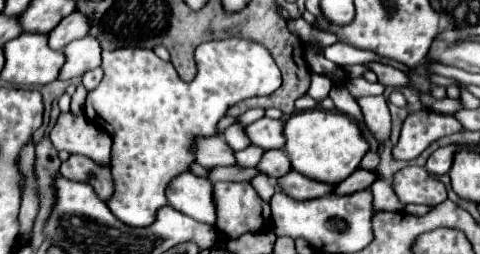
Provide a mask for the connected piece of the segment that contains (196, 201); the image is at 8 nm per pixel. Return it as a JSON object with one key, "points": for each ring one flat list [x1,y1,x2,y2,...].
{"points":[[182,173,170,183,166,197,176,211,202,223,216,223,214,183,210,179,194,173]]}

